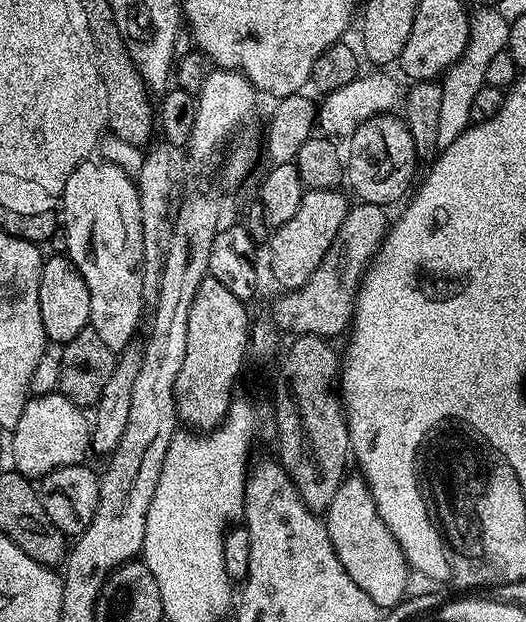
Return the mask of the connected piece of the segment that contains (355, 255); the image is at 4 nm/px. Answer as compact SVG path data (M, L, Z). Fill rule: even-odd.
M355 203L348 208L345 223L341 223L341 231L337 231L337 239L333 239L333 247L329 247L329 251L317 267L317 271L313 271L313 275L309 275L309 279L299 289L283 291L278 294L280 297L276 299L269 317L284 334L287 332L291 333L290 335L335 339L338 333L346 334L348 332L351 319L355 316L355 295L359 291L359 283L371 262L375 260L379 246L387 237L389 228L387 213L388 210L382 205Z

